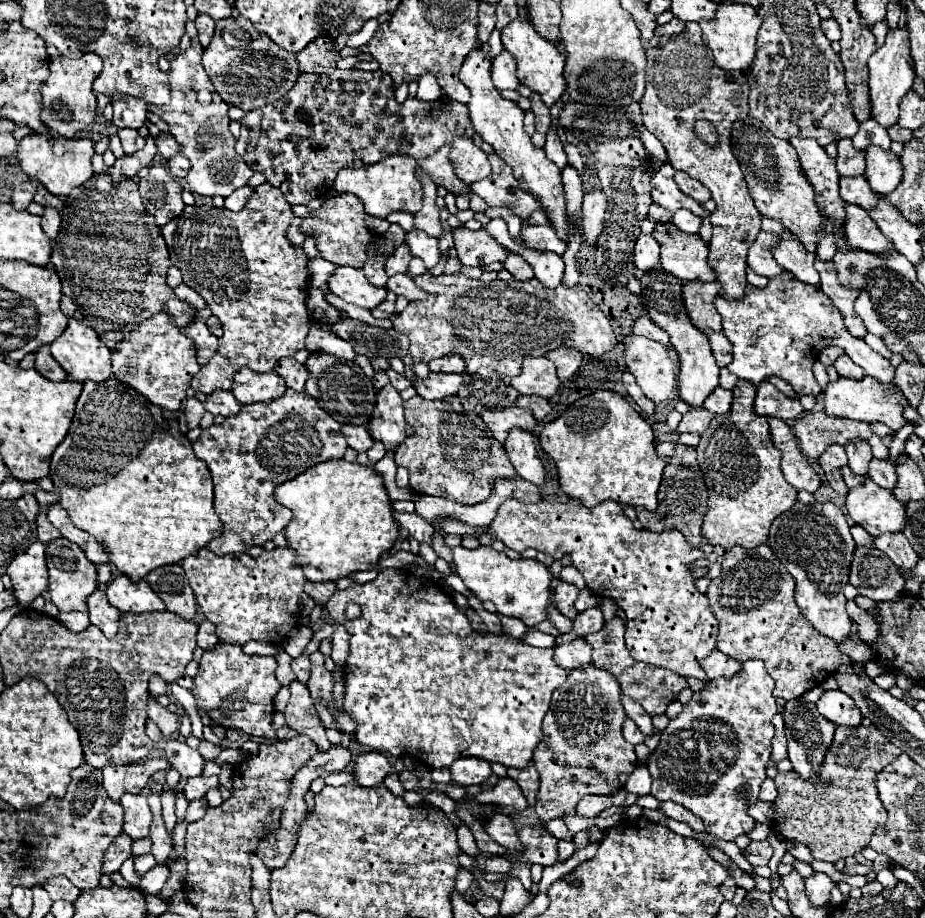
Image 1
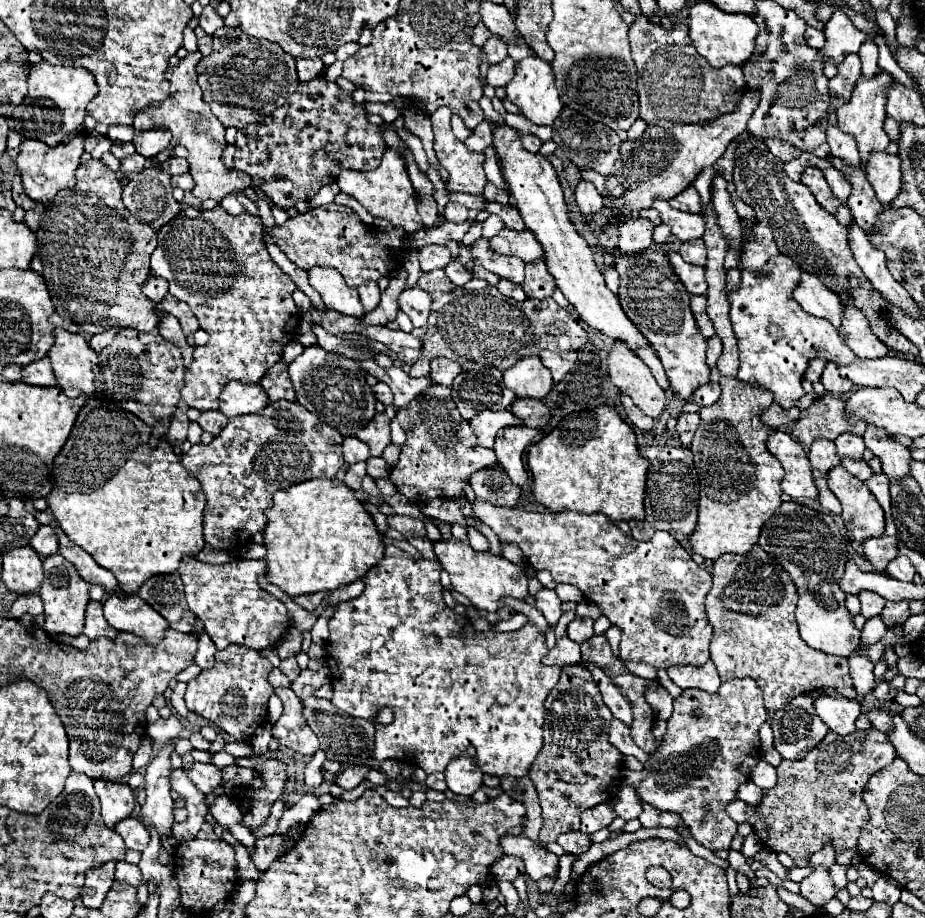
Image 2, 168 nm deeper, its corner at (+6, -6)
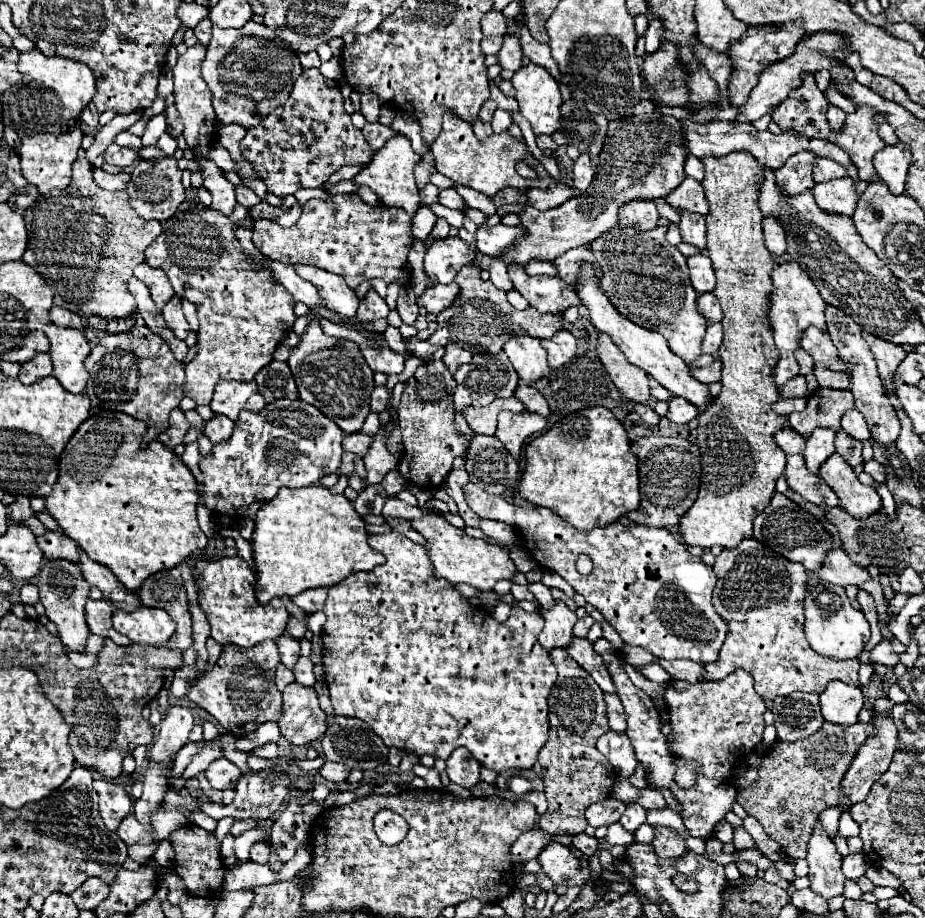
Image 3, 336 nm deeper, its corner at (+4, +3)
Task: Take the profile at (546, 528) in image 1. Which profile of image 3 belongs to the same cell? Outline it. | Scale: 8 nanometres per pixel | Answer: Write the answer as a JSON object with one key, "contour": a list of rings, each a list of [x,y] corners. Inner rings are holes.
{"contour":[[[468,482],[464,486],[464,498],[472,512],[476,512],[480,518],[506,522],[512,528],[520,528],[524,534],[526,550],[540,562],[540,566],[558,572],[578,594],[586,598],[588,604],[592,604],[620,634],[620,638],[626,644],[642,646],[648,652],[654,654],[654,658],[674,660],[674,658],[686,658],[694,662],[714,662],[718,658],[718,652],[724,644],[728,626],[726,622],[716,614],[712,606],[712,590],[716,584],[714,570],[706,566],[700,558],[692,556],[684,544],[680,544],[668,530],[664,528],[650,528],[650,526],[622,526],[620,522],[614,522],[606,528],[594,528],[590,532],[574,530],[566,520],[562,520],[558,514],[554,514],[548,508],[518,508],[502,500],[500,496],[492,496],[484,492],[482,488]],[[580,554],[586,554],[594,562],[594,570],[588,576],[580,576],[576,570],[576,558]]]}

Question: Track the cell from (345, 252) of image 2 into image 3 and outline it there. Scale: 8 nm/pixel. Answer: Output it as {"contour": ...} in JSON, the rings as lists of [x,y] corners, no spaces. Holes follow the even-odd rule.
{"contour":[[[338,194],[330,200],[306,202],[302,216],[290,228],[282,228],[272,220],[256,220],[252,228],[254,246],[272,260],[284,264],[310,264],[338,274],[356,290],[368,278],[382,278],[386,284],[408,284],[404,270],[408,268],[408,250],[412,238],[412,216],[402,208],[368,206],[358,194]]]}

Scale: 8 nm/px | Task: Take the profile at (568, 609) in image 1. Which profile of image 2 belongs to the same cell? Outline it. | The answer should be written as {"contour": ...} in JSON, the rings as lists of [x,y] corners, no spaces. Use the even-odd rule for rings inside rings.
{"contour":[[[542,587],[538,593],[536,593],[536,609],[542,611],[542,615],[546,617],[546,621],[554,627],[562,615],[562,609],[560,609],[562,601],[558,599],[556,591],[552,589],[546,589]]]}

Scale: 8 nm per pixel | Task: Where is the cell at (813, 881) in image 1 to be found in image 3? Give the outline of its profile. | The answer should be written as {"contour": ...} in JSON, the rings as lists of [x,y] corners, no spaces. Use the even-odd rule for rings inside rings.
{"contour":[[[816,822],[812,828],[812,836],[808,842],[806,862],[810,866],[810,882],[812,890],[822,894],[824,898],[834,898],[844,894],[844,874],[842,874],[842,856],[836,852],[832,838],[822,828],[822,822]]]}

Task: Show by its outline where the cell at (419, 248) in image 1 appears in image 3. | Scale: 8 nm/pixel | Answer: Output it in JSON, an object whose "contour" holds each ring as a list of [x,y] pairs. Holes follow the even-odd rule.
{"contour":[[[444,238],[432,244],[424,258],[424,270],[436,276],[438,282],[450,284],[456,272],[476,256],[476,248],[456,238]]]}

